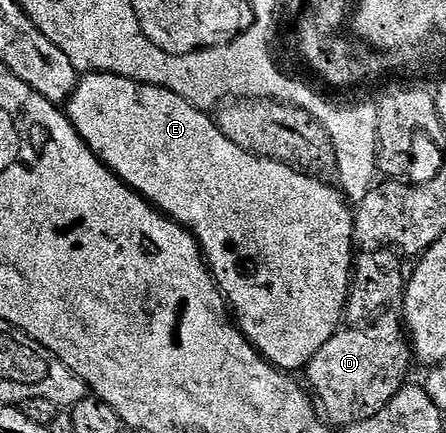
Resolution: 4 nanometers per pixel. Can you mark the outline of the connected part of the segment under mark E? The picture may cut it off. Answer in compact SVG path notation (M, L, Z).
M88 72L82 77L80 83L75 85L75 91L71 93L66 105L65 111L71 118L71 124L79 131L79 137L94 150L96 156L111 169L114 175L118 176L124 184L127 184L134 192L139 193L143 199L149 201L155 205L164 216L171 217L176 224L183 225L188 232L192 232L195 236L195 240L198 242L199 247L202 248L205 257L205 263L211 270L211 275L215 277L215 282L219 286L219 291L222 292L224 300L227 301L230 311L233 313L234 319L237 321L238 327L241 329L244 336L251 341L251 345L255 347L255 351L267 361L268 364L275 365L276 368L288 373L295 374L295 371L306 369L307 363L313 358L313 354L317 354L317 350L321 350L321 346L325 346L325 342L329 342L331 338L335 336L335 333L340 331L341 325L345 320L345 309L347 307L347 291L351 289L351 273L353 271L353 241L355 238L355 217L349 204L342 201L336 193L339 188L334 192L328 191L326 186L320 187L320 184L316 184L311 177L300 176L297 170L290 169L287 164L281 163L279 160L267 160L263 156L255 156L252 152L247 152L241 146L237 146L227 137L221 129L216 126L215 121L211 117L204 114L201 108L194 108L188 100L181 98L177 94L173 94L169 90L164 88L158 88L152 84L138 84L136 80L130 80L129 78L121 78L120 76L114 76L108 72Z

